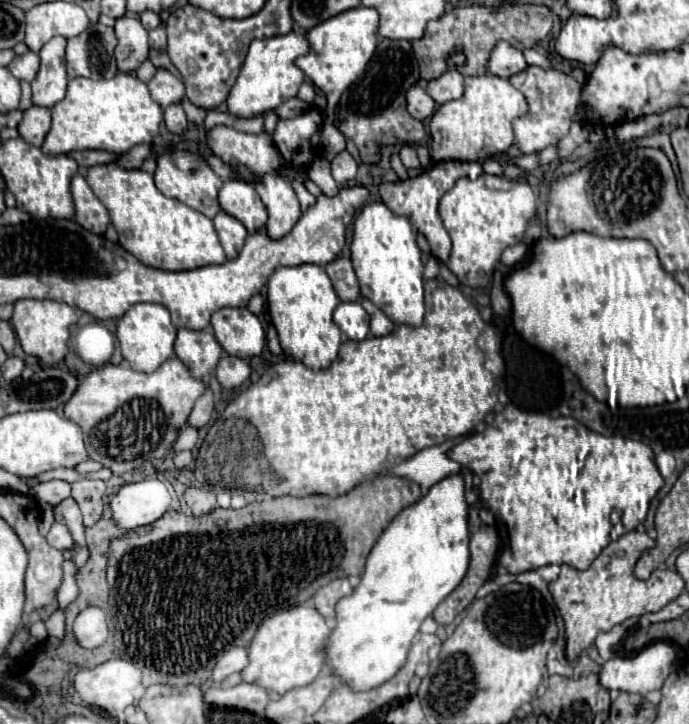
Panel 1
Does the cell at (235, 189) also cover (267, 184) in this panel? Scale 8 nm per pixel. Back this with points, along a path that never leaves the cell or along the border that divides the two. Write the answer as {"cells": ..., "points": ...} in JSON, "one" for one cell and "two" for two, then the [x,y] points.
{"cells":"two","points":[[252,183],[258,197],[261,197],[263,204],[267,207],[268,220],[266,231]]}

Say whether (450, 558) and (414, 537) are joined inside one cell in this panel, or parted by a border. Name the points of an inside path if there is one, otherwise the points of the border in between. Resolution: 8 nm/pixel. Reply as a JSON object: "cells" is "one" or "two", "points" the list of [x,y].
{"cells":"one","points":[[431,550]]}

